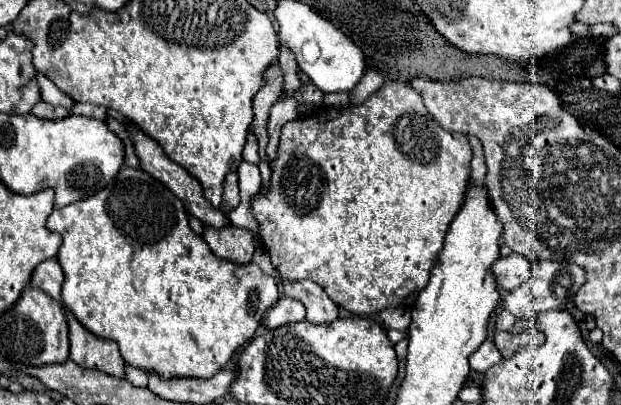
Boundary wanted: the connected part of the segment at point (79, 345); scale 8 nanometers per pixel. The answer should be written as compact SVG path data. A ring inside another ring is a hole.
M75 319L67 321L69 321L69 339L71 339L71 359L85 369L103 371L107 375L123 379L125 359L121 359L117 343L89 335L85 327L77 325Z

